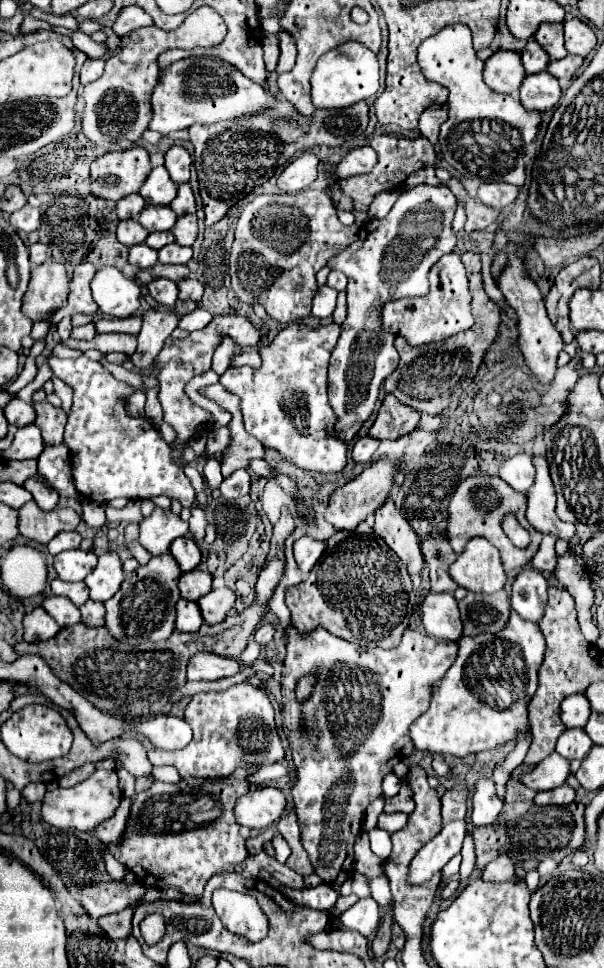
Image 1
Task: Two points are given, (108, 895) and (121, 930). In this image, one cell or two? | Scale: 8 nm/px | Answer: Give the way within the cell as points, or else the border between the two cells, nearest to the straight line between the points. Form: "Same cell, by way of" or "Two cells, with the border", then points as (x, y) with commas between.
Two cells, with the border (97, 919), (102, 918), (102, 916), (107, 916), (108, 914), (122, 912), (122, 910), (131, 907)

